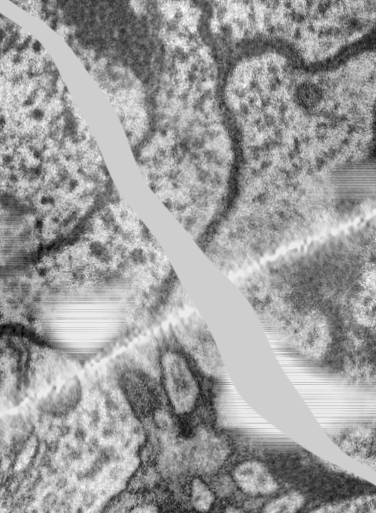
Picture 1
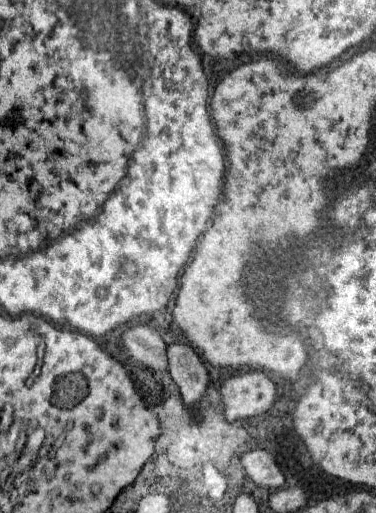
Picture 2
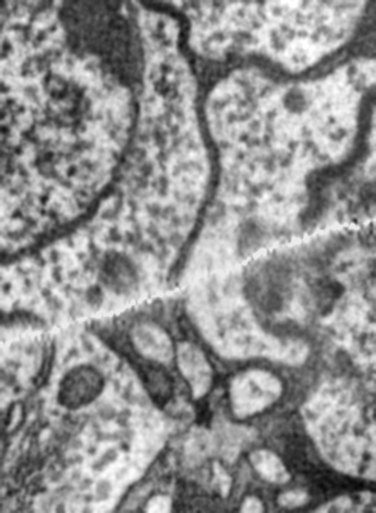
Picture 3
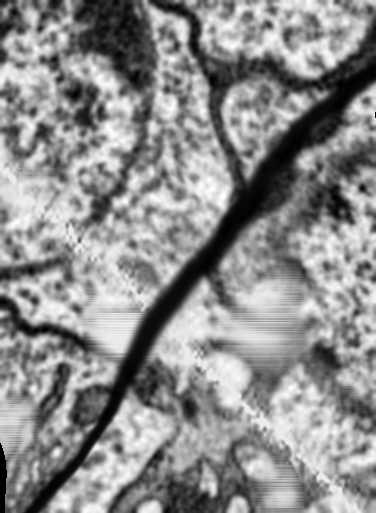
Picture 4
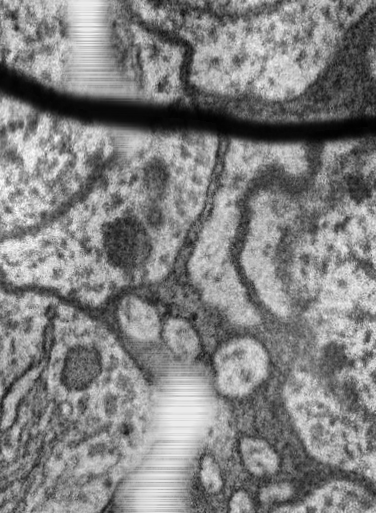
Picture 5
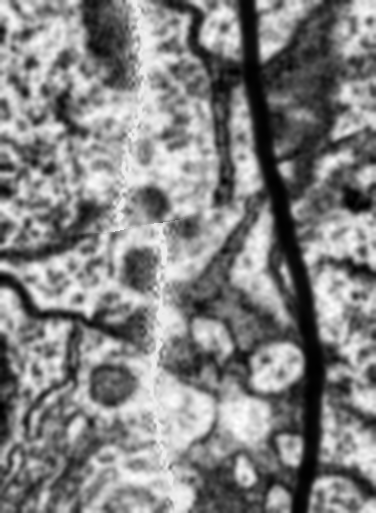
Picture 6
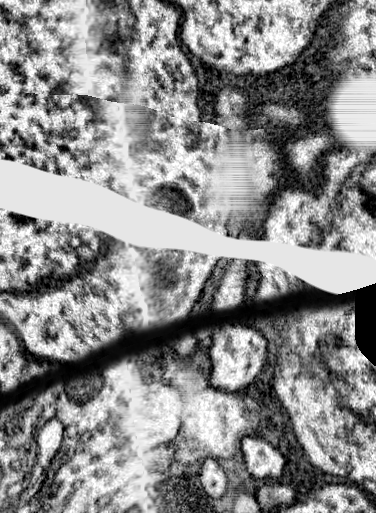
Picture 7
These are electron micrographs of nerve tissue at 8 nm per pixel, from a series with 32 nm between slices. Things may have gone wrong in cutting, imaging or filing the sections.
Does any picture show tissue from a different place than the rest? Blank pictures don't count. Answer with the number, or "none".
none

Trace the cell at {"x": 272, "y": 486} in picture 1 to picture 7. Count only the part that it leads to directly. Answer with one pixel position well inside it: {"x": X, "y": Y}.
{"x": 262, "y": 460}

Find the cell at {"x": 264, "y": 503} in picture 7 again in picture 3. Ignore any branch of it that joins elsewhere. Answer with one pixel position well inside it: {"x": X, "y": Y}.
{"x": 297, "y": 498}

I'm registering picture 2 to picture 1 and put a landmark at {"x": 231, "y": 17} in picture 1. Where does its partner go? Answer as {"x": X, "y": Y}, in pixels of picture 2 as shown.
{"x": 219, "y": 29}

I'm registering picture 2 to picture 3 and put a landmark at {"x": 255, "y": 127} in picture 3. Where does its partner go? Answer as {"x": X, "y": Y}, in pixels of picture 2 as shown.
{"x": 263, "y": 125}

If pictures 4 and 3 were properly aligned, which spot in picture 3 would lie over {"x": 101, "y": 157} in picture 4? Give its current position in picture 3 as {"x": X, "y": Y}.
{"x": 91, "y": 157}

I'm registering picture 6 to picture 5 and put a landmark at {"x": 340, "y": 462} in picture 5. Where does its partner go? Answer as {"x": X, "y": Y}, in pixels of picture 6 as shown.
{"x": 333, "y": 458}

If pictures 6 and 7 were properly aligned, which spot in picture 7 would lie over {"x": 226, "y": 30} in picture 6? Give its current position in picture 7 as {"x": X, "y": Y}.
{"x": 208, "y": 31}

